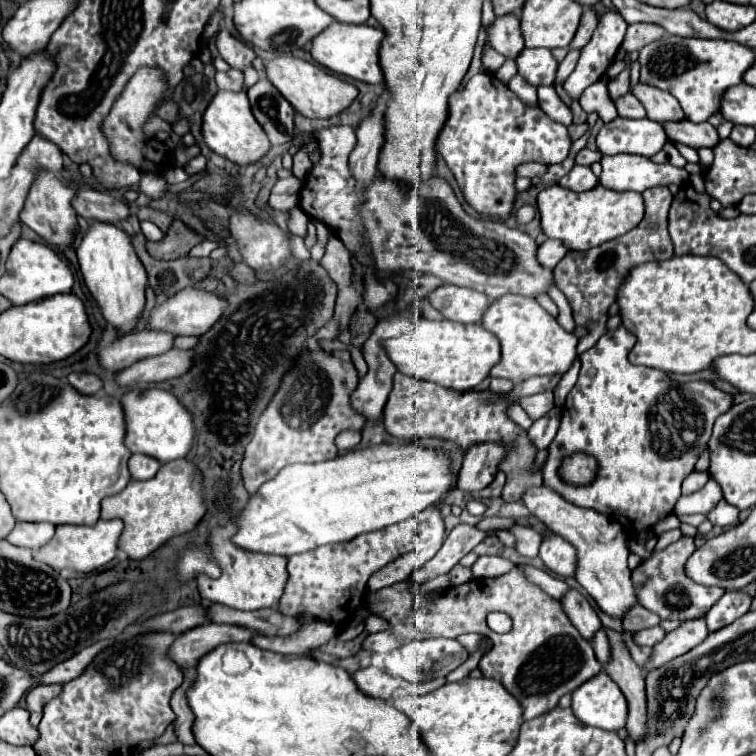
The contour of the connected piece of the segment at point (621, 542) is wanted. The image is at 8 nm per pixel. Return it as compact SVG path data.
M530 486L526 488L522 502L530 510L532 516L536 516L540 522L546 524L548 530L560 534L576 548L576 574L574 578L586 592L596 600L600 610L606 614L612 614L616 618L622 618L624 612L636 602L634 588L630 582L630 570L628 570L628 546L626 546L626 532L620 522L614 522L606 514L600 514L590 508L574 506L572 502L564 500L558 492L554 492L548 486Z

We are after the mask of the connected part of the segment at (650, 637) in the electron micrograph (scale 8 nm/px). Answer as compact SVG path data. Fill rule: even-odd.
M654 626L654 628L648 628L648 630L640 630L632 636L632 640L638 644L638 646L652 646L652 644L658 644L662 638L666 636L666 632L660 628L660 626Z

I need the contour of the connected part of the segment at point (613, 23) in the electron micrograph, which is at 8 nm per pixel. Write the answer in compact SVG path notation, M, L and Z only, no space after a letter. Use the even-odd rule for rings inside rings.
M598 14L598 26L594 30L594 36L582 48L574 72L564 82L564 90L570 94L572 100L580 100L582 92L604 76L606 68L614 62L622 46L626 28L628 24L624 18L620 18L620 14Z

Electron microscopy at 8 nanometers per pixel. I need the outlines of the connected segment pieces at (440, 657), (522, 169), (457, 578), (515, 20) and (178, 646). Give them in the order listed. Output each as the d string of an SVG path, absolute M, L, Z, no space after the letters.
M446 638L414 640L414 642L406 642L404 646L388 652L384 658L384 670L390 676L398 676L398 678L408 680L410 684L420 684L420 682L444 678L448 672L458 668L466 658L468 658L466 650L456 640L446 640Z
M528 162L528 164L522 164L518 166L516 170L516 176L528 176L528 178L534 178L534 176L542 176L546 172L546 164L538 164L538 162Z
M456 564L452 570L450 570L450 574L452 574L452 584L460 584L460 582L468 582L468 580L472 580L474 576L472 576L472 572L470 572L470 568L464 568L464 566L460 566L460 564Z
M518 14L496 16L492 26L488 28L486 42L500 54L508 58L516 58L516 54L524 48L522 32L520 32L520 18Z
M202 624L194 630L186 630L176 636L172 646L168 648L168 658L176 662L182 670L194 668L196 662L208 654L212 648L226 642L250 642L254 630L232 626L232 624Z

